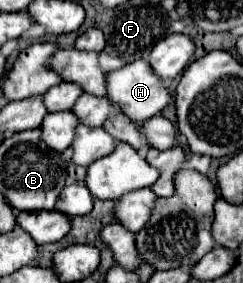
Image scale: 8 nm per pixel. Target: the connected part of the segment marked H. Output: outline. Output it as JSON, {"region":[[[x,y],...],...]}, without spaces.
{"region":[[[136,60],[120,70],[110,72],[108,74],[108,98],[116,102],[122,108],[122,112],[130,116],[132,120],[148,120],[156,116],[158,112],[162,112],[172,102],[170,90],[164,86],[162,78],[152,70],[152,66],[146,60]]]}

